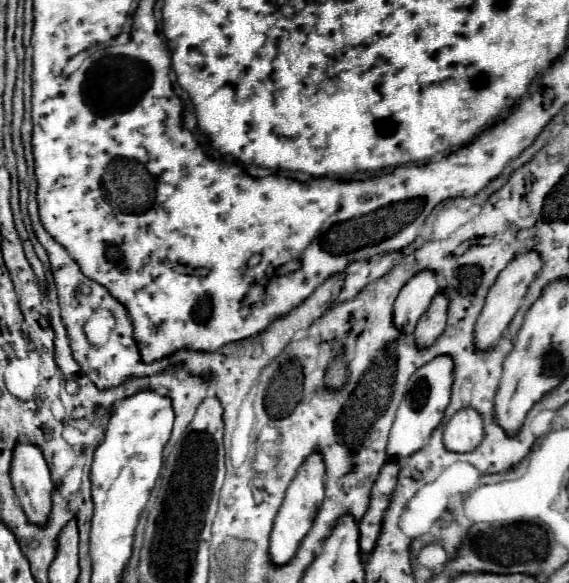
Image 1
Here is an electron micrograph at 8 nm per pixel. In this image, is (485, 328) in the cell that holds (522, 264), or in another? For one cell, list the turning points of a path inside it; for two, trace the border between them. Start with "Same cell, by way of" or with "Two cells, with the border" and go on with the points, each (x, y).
Same cell, by way of (503, 298)

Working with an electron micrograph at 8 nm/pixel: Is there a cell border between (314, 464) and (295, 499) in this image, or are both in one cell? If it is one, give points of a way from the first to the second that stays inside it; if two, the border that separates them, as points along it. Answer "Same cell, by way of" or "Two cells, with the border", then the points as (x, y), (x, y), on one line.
Same cell, by way of (307, 485)

